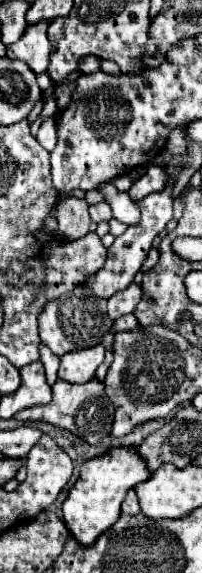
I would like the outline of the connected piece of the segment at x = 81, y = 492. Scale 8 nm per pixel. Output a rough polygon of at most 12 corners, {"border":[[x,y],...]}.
{"border":[[136,448],[84,462],[62,504],[76,542],[92,546],[120,504],[150,480]]}

